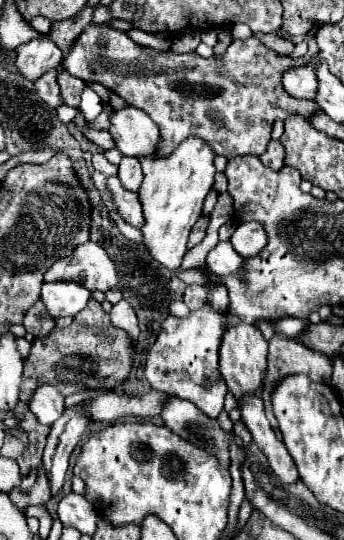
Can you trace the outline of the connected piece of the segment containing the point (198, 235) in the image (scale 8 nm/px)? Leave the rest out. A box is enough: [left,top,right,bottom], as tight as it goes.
[188,216,210,248]

